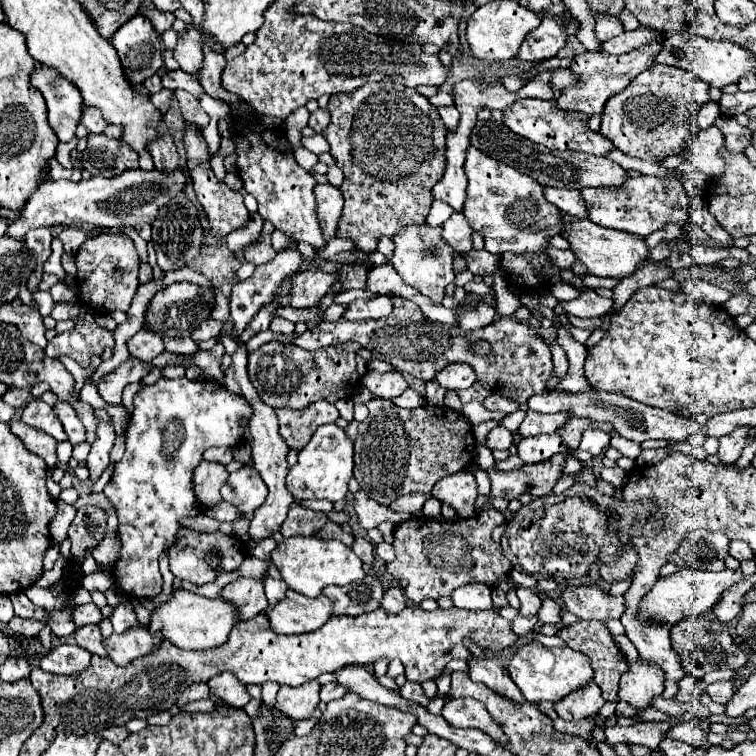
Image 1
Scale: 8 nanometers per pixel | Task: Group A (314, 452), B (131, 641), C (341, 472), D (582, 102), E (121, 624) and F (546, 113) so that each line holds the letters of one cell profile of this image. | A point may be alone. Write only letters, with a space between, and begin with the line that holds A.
A C
B
D
E
F

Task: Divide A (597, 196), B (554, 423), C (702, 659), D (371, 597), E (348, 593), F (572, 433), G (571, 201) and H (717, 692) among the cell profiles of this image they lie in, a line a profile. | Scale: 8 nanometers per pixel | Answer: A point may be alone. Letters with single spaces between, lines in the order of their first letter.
A
B
C
D E
F
G
H

